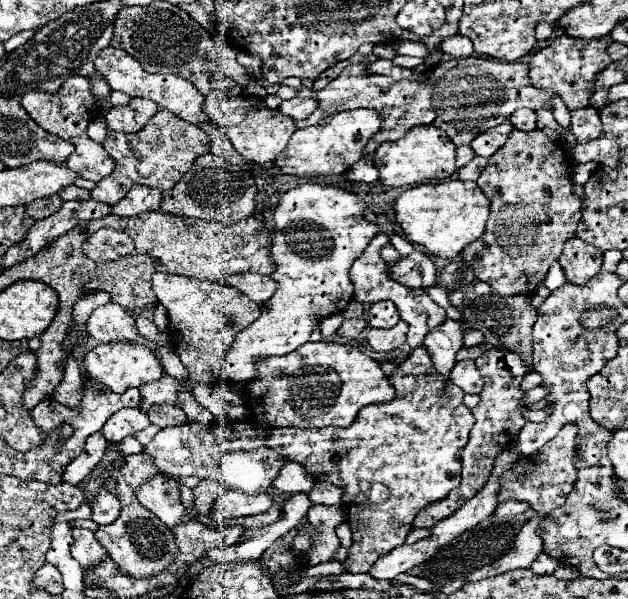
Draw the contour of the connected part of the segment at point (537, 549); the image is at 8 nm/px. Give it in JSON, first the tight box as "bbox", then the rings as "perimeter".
{"bbox":[465,517,543,581],"perimeter":[[[533,517],[529,523],[523,525],[521,533],[515,539],[515,545],[509,553],[505,553],[503,557],[499,557],[497,561],[475,569],[473,573],[469,573],[465,577],[465,581],[479,581],[479,579],[487,579],[487,577],[495,577],[513,569],[523,569],[523,567],[531,567],[531,563],[535,561],[535,557],[539,553],[543,553],[543,541],[541,537],[535,533],[537,525],[539,525],[541,517]]]}

